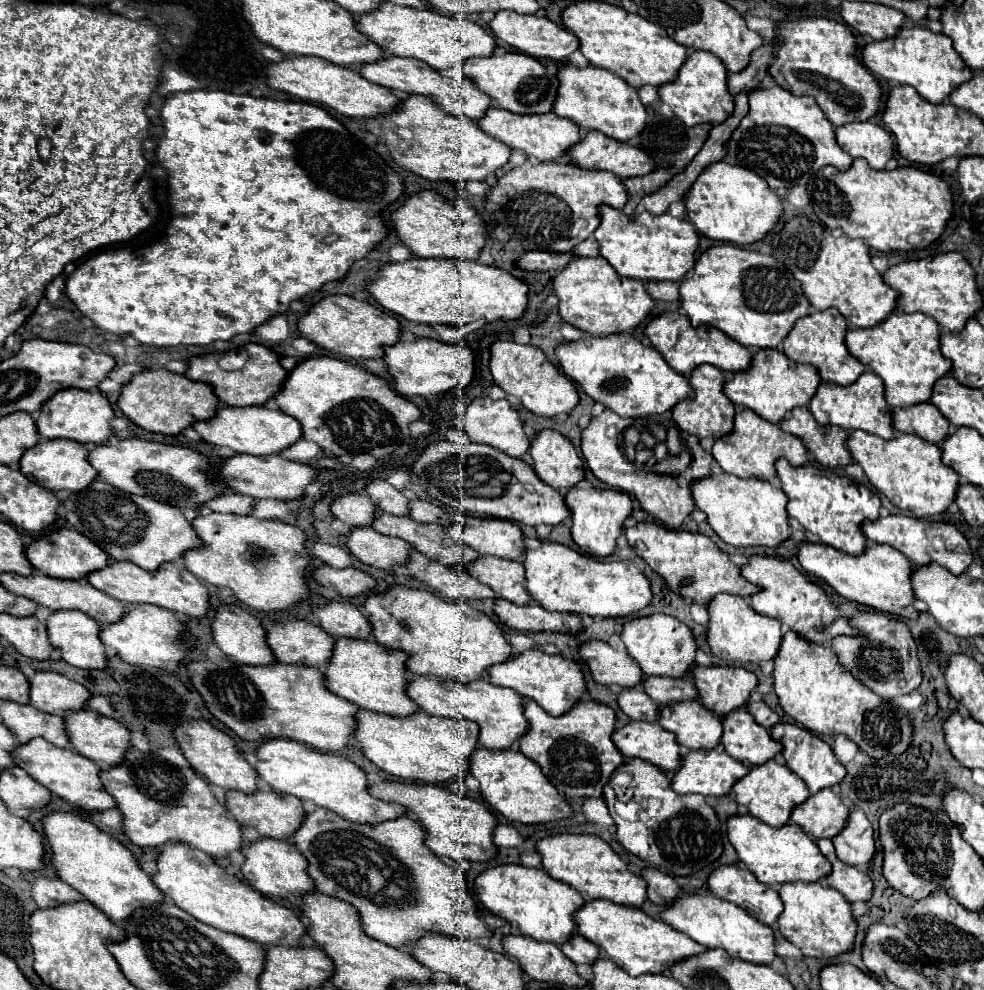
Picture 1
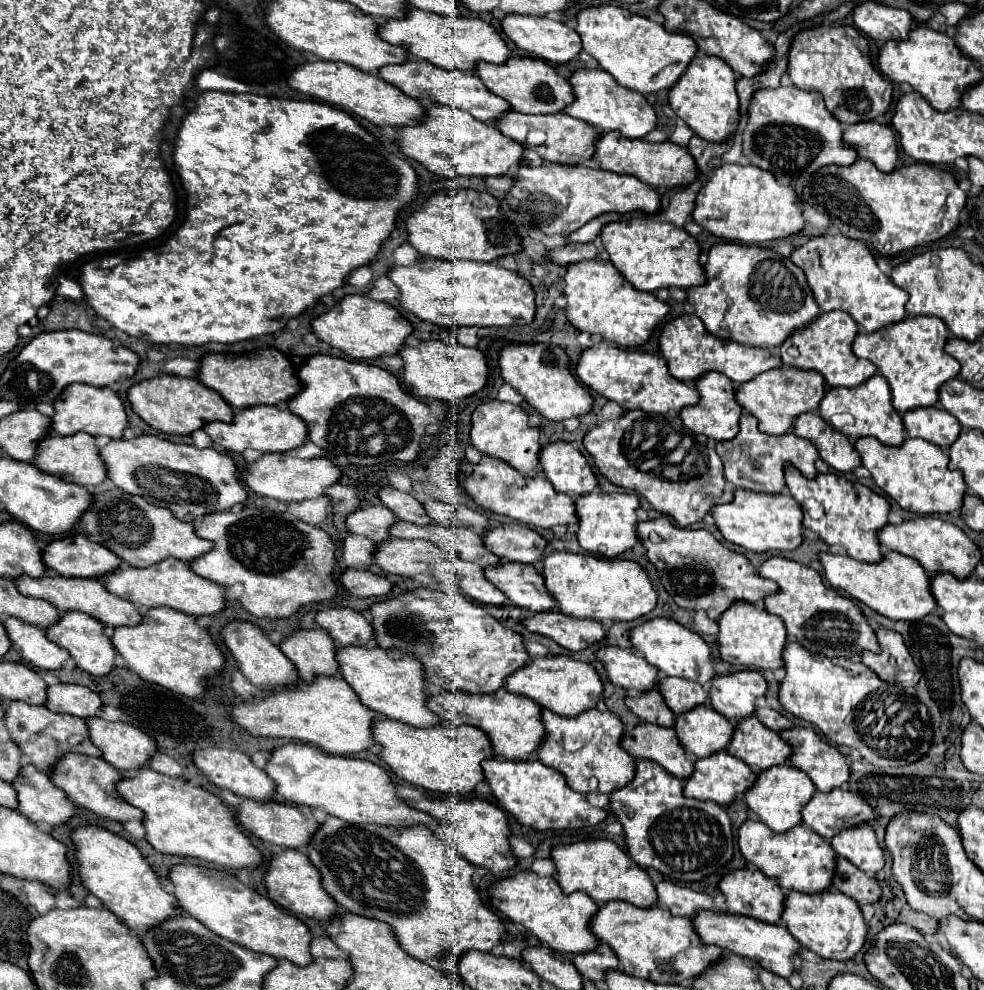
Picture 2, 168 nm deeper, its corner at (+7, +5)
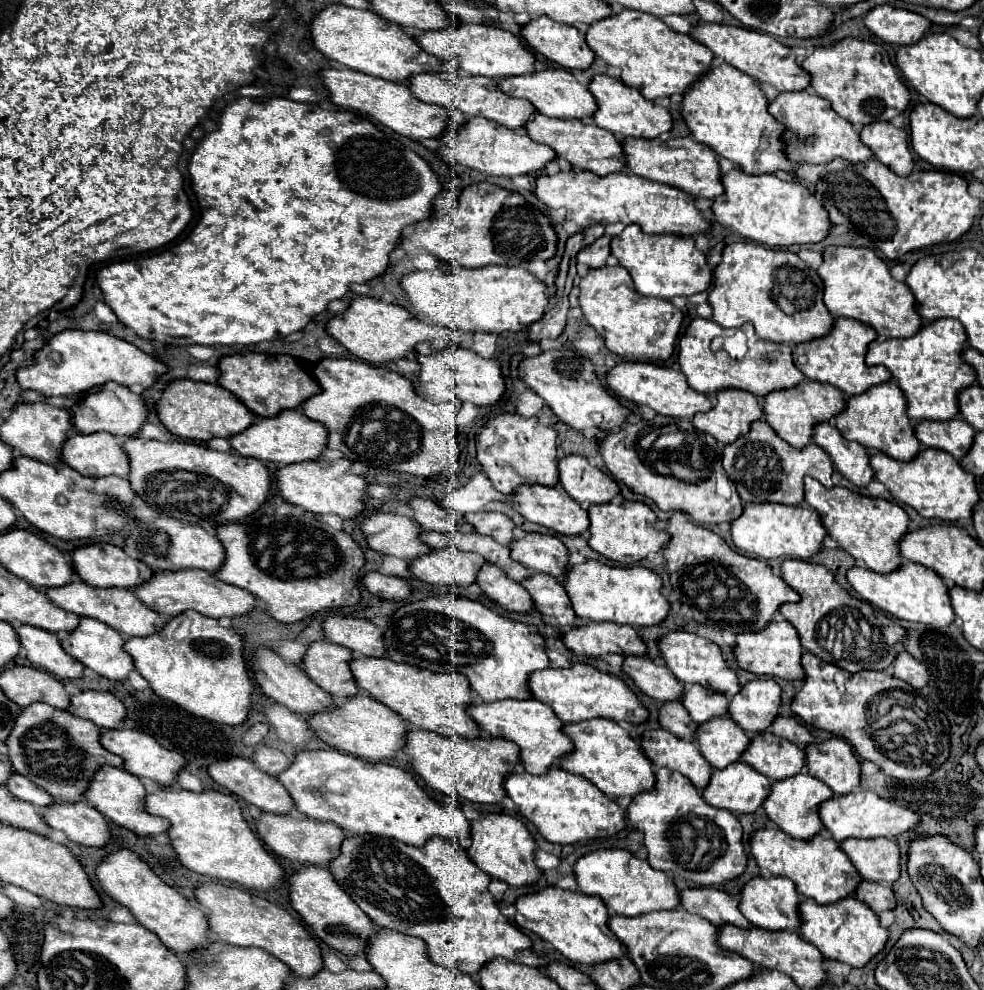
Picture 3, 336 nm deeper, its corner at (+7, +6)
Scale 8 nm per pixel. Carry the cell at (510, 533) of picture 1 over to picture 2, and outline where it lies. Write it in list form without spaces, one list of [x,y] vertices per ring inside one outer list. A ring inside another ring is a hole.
[[[513,526],[489,528],[483,540],[485,546],[493,550],[499,558],[507,562],[525,562],[525,564],[541,562],[545,546],[549,544],[533,528],[527,530],[527,528],[513,528]]]

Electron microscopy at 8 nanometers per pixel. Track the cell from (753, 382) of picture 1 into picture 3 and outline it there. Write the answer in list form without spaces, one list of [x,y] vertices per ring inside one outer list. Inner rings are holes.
[[[801,381],[801,385],[795,385],[791,389],[767,393],[765,397],[761,397],[761,407],[765,413],[765,421],[773,427],[773,431],[789,445],[801,449],[811,443],[815,423],[831,421],[845,407],[845,397],[833,385],[825,385],[819,381]]]

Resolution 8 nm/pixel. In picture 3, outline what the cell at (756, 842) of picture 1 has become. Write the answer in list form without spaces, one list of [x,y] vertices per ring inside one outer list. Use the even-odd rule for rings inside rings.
[[[757,829],[749,837],[749,849],[757,865],[771,875],[789,877],[795,883],[797,893],[815,899],[817,903],[835,903],[853,893],[859,885],[861,875],[841,851],[839,843],[823,833],[817,833],[813,839],[793,839],[781,829]]]

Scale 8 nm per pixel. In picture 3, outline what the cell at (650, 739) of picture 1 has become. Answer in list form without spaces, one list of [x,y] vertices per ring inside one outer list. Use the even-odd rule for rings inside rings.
[[[665,729],[643,731],[641,749],[647,753],[655,767],[667,767],[685,775],[697,789],[703,789],[711,779],[711,765],[699,753],[693,741],[675,737]]]

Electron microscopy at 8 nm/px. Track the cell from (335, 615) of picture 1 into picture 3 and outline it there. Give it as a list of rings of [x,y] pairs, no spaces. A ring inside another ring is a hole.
[[[331,615],[323,621],[323,633],[329,641],[361,653],[365,657],[383,657],[383,631],[367,619]]]

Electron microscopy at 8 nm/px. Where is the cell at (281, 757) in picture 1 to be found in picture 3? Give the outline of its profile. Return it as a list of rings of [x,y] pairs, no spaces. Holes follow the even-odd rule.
[[[337,749],[299,751],[291,767],[279,773],[277,779],[291,793],[299,813],[317,821],[335,823],[353,835],[371,833],[413,847],[425,845],[429,837],[455,841],[469,839],[469,821],[461,809],[443,809],[407,771],[389,763],[371,763]]]

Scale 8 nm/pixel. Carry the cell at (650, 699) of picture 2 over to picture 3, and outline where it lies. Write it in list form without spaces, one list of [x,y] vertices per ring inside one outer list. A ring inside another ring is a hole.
[[[667,701],[659,709],[659,723],[663,729],[671,731],[677,737],[683,737],[685,741],[695,741],[695,729],[697,723],[693,723],[681,705],[681,701]]]

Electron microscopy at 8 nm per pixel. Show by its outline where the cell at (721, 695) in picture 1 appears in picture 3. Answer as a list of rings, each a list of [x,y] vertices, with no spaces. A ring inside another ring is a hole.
[[[753,679],[729,701],[729,717],[745,731],[767,731],[777,717],[781,687],[773,679]]]

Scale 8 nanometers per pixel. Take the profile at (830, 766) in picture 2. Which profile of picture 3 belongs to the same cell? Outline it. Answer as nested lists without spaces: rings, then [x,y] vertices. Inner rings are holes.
[[[831,737],[805,747],[807,773],[821,779],[835,795],[845,795],[859,785],[859,761],[847,741]]]

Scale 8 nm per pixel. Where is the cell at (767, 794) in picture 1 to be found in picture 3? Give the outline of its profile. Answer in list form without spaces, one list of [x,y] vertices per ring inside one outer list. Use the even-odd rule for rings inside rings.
[[[803,771],[797,777],[787,777],[785,781],[773,783],[769,797],[763,801],[763,809],[767,817],[787,835],[797,837],[797,839],[811,839],[813,835],[821,831],[819,803],[823,803],[827,797],[833,797],[833,791],[823,781]]]

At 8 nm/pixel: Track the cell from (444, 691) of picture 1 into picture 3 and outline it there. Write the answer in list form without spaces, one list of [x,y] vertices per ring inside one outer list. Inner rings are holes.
[[[505,699],[497,703],[471,703],[467,705],[467,713],[473,717],[473,721],[479,725],[481,731],[493,735],[493,737],[505,737],[519,745],[519,757],[521,757],[521,767],[527,773],[533,775],[543,775],[549,767],[557,767],[559,759],[567,755],[573,745],[569,737],[561,733],[561,719],[553,713],[553,709],[537,699]]]

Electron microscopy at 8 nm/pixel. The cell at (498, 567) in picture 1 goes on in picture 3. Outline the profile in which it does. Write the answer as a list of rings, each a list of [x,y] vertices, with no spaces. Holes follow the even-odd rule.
[[[535,573],[525,577],[521,585],[527,589],[533,599],[533,607],[541,615],[555,617],[563,627],[577,625],[577,615],[573,613],[571,601],[561,585],[561,579],[547,573]]]

